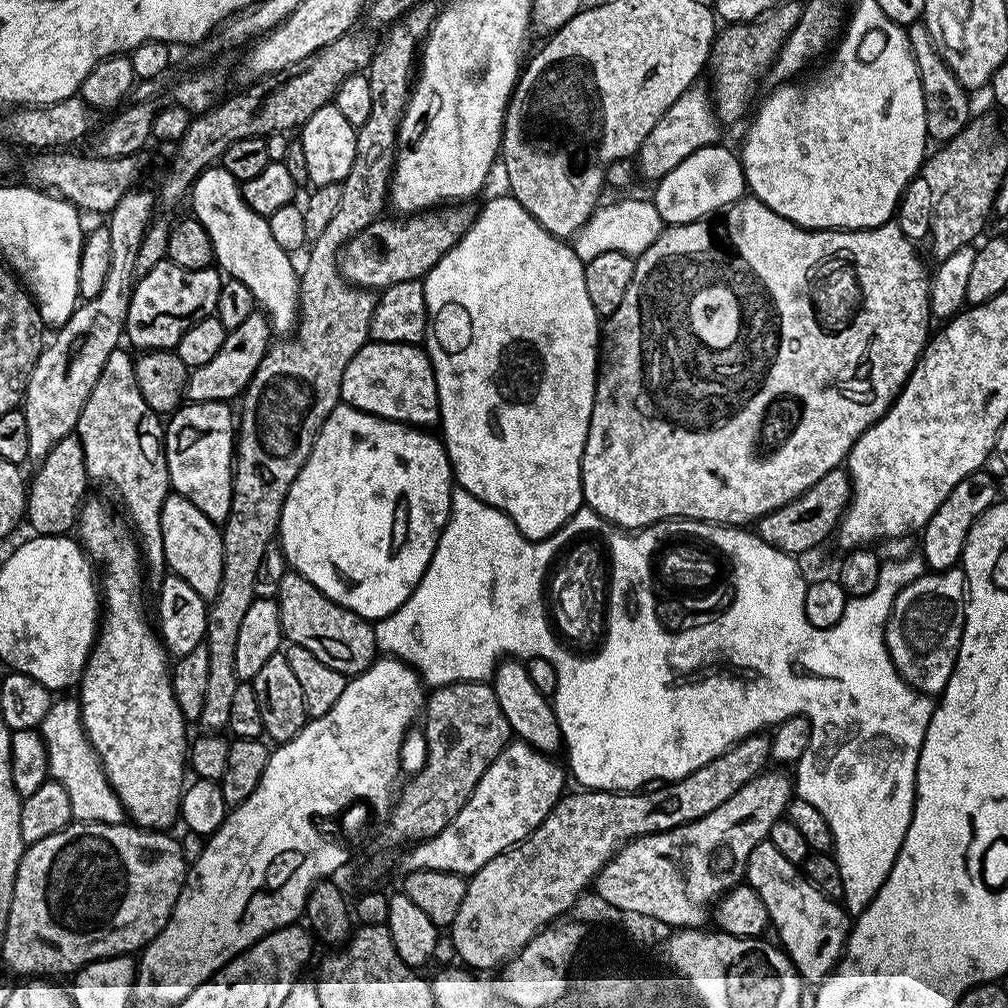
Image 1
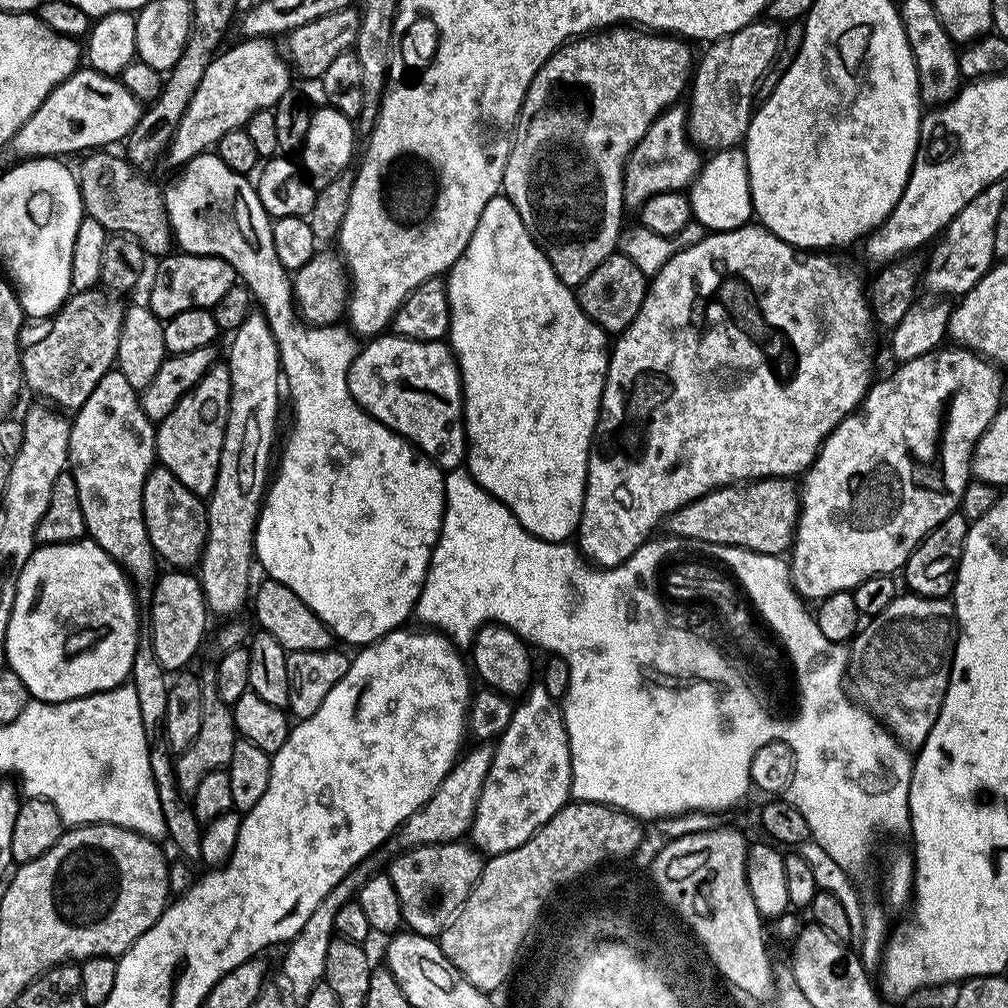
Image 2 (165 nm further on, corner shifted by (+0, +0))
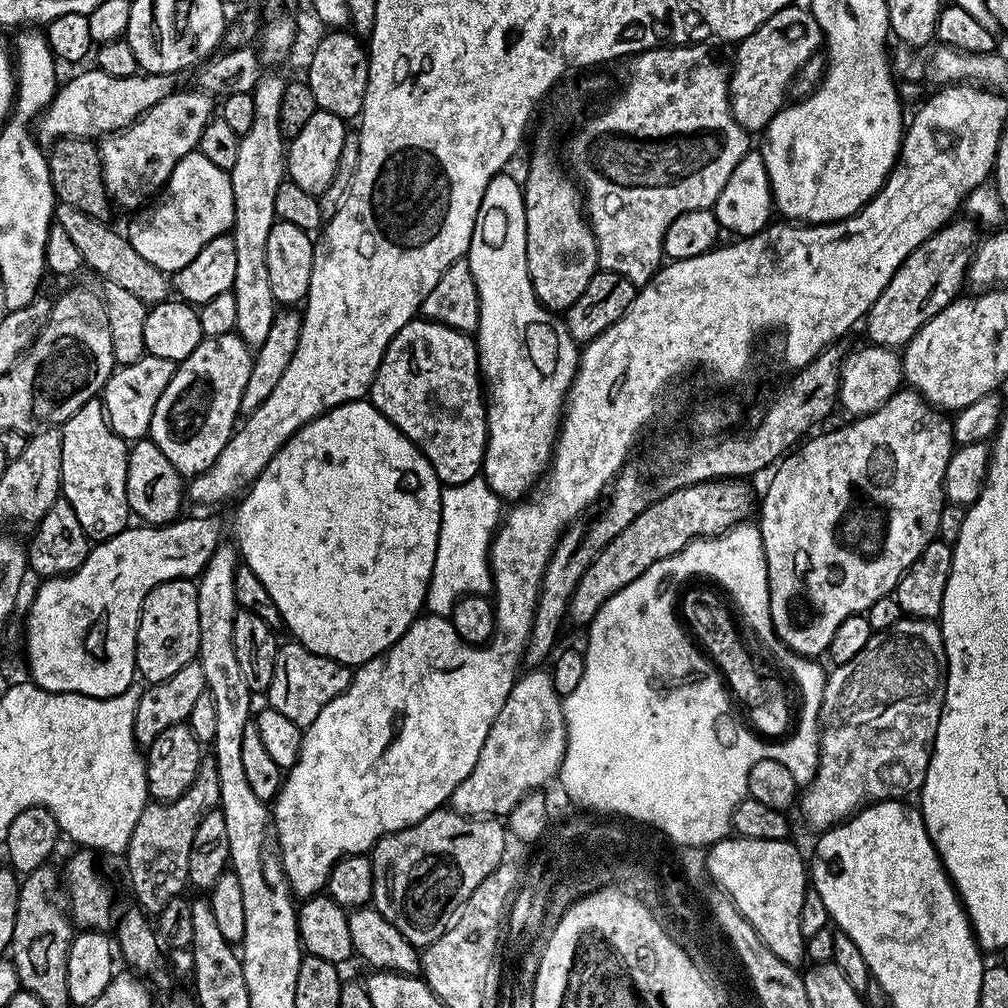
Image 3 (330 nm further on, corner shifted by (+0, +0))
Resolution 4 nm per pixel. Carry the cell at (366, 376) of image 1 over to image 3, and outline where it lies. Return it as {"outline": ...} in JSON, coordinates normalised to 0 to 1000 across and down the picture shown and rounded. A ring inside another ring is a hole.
{"outline":[[[420,315],[399,323],[385,340],[373,374],[369,376],[367,399],[397,430],[411,438],[413,445],[429,460],[438,481],[466,478],[477,471],[484,438],[484,406],[478,388],[476,350],[465,330]]]}

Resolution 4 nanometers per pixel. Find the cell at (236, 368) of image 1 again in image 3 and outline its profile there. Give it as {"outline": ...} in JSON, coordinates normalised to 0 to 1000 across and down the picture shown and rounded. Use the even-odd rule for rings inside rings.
{"outline":[[[145,351],[137,359],[118,362],[104,379],[101,388],[103,409],[107,412],[109,423],[121,436],[134,438],[148,432],[147,424],[153,415],[153,403],[157,403],[161,387],[169,383],[169,375],[173,375],[175,363],[174,357]]]}

